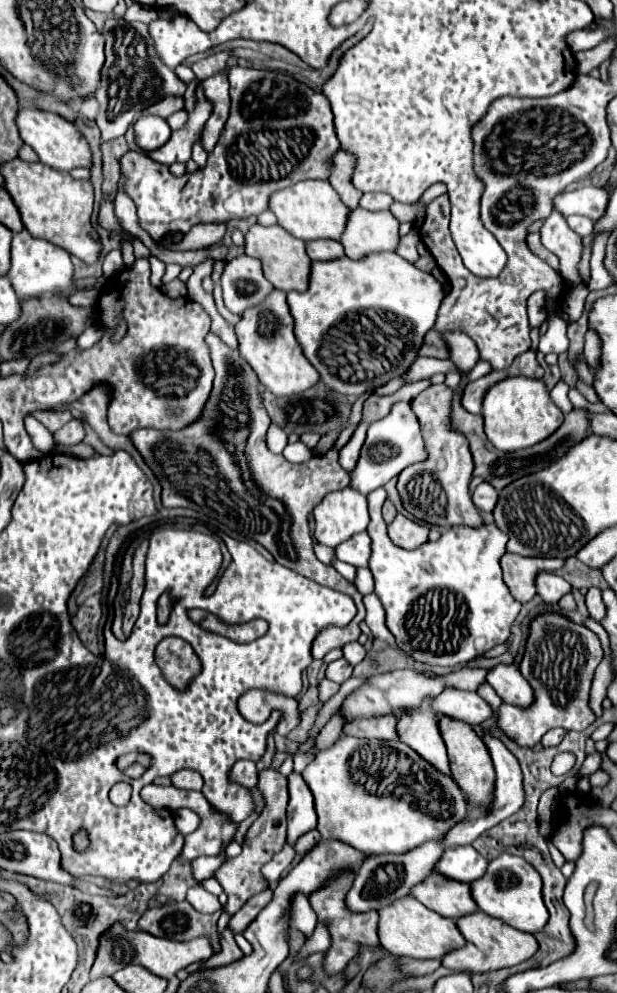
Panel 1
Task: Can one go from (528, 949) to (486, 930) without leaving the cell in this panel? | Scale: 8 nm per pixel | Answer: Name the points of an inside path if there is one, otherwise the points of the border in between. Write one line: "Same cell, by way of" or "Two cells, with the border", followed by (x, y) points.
Same cell, by way of (510, 947), (488, 928)

